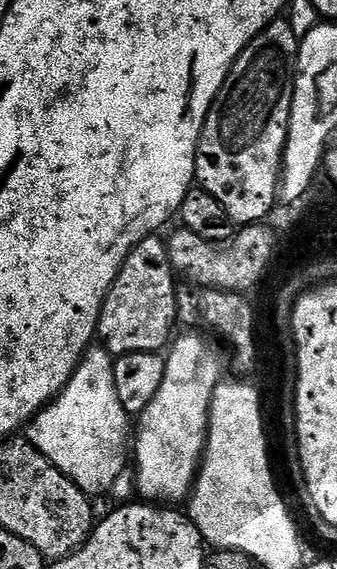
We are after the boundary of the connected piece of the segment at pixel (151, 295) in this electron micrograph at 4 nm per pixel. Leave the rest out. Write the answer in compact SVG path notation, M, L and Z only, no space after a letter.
M160 236L144 238L123 262L104 301L97 326L101 343L116 358L130 352L165 349L179 319L178 298L172 260L163 240Z

